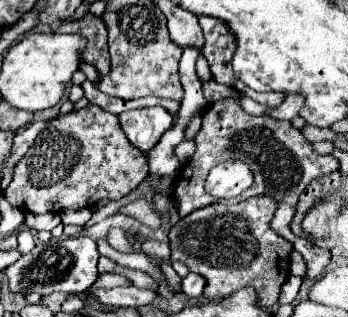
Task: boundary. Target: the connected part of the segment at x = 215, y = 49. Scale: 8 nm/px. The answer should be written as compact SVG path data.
M201 17L199 25L205 35L203 57L209 63L213 81L229 85L229 87L233 85L239 93L243 93L267 107L277 107L285 99L285 95L277 95L277 93L255 93L247 85L239 83L239 79L235 79L235 75L231 71L231 55L235 53L235 39L231 39L231 31L223 29L223 25L211 17Z

